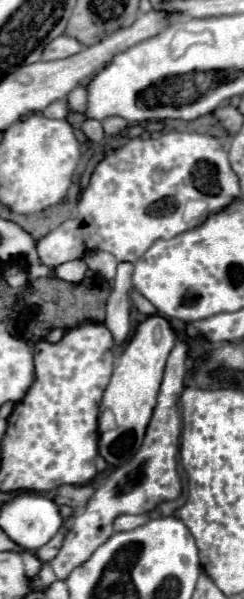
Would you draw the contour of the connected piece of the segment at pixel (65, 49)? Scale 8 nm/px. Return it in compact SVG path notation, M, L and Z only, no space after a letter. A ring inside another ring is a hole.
M59 36L57 40L51 40L51 42L45 46L41 60L67 58L67 56L77 54L81 48L83 48L83 46L81 46L77 40L73 40L73 38L69 38L69 36Z

